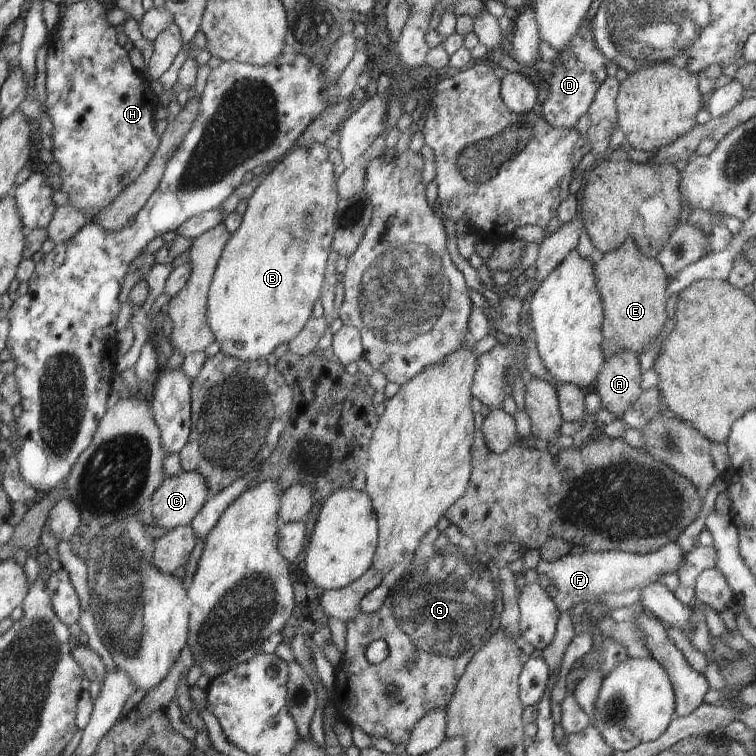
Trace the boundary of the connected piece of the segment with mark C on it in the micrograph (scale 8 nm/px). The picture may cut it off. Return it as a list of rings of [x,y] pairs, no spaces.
[[[183,470],[178,476],[166,477],[151,498],[156,526],[164,530],[188,526],[209,496],[200,472]]]

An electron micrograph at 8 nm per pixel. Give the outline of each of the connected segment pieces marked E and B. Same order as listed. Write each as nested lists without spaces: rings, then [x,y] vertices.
[[[627,238],[620,248],[603,254],[600,261],[594,263],[594,278],[604,310],[601,332],[605,360],[618,352],[634,352],[639,355],[642,346],[654,342],[667,324],[668,278],[662,265],[656,259],[644,255],[633,238]]]
[[[314,142],[310,146],[294,147],[291,151],[280,157],[248,199],[248,207],[242,215],[240,228],[236,232],[231,233],[230,240],[228,240],[228,244],[226,244],[218,260],[211,285],[209,286],[206,322],[208,322],[208,328],[214,334],[214,340],[220,346],[220,351],[228,354],[228,356],[232,356],[232,358],[236,358],[236,360],[244,360],[244,362],[246,360],[260,361],[266,360],[272,353],[278,354],[294,336],[298,336],[298,332],[304,328],[304,324],[313,316],[312,308],[314,308],[316,300],[321,298],[324,274],[326,274],[326,262],[328,262],[328,258],[332,255],[330,244],[332,244],[332,238],[334,238],[336,229],[334,220],[337,204],[340,199],[337,191],[337,180],[334,177],[335,166],[330,162],[329,154],[330,152],[324,146],[324,143],[318,144],[318,142]]]

